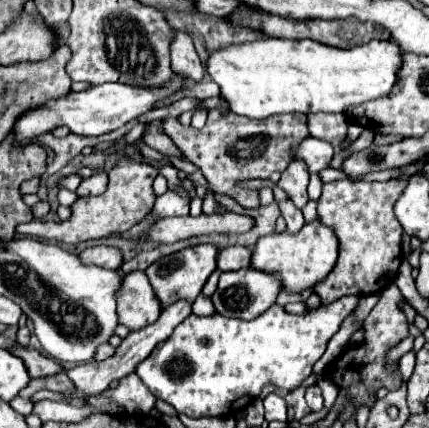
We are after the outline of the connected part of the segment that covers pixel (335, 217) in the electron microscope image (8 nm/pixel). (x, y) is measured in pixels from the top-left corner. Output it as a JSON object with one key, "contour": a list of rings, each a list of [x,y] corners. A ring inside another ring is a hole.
{"contour":[[[340,179],[324,183],[322,197],[318,199],[318,219],[336,233],[340,255],[330,275],[316,285],[316,293],[320,295],[322,305],[328,305],[344,295],[378,293],[396,279],[396,271],[402,259],[402,227],[394,217],[392,207],[404,187],[406,181],[364,183]]]}

